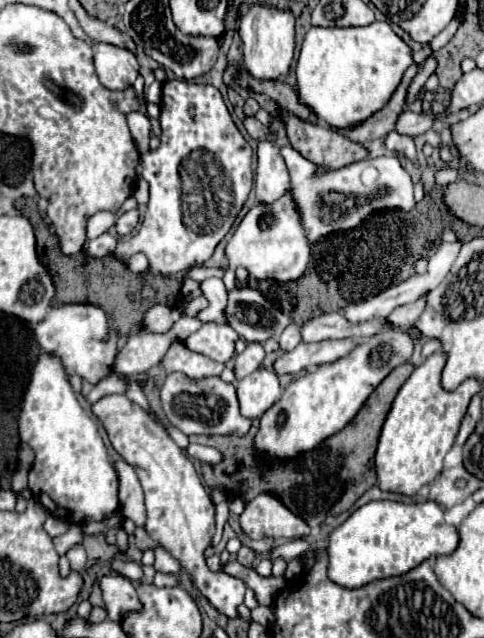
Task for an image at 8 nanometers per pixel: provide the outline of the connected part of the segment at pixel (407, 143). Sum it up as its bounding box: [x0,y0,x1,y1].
[385,131,417,165]

